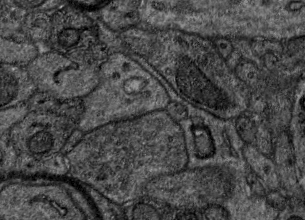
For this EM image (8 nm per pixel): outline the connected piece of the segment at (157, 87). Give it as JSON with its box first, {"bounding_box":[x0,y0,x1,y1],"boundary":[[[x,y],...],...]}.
{"bounding_box":[77,52,170,134],"boundary":[[[112,52],[105,61],[97,64],[100,79],[99,85],[82,98],[84,112],[77,122],[77,128],[84,132],[84,134],[111,122],[129,120],[156,110],[165,110],[170,103],[170,98],[160,82],[126,53]]]}

